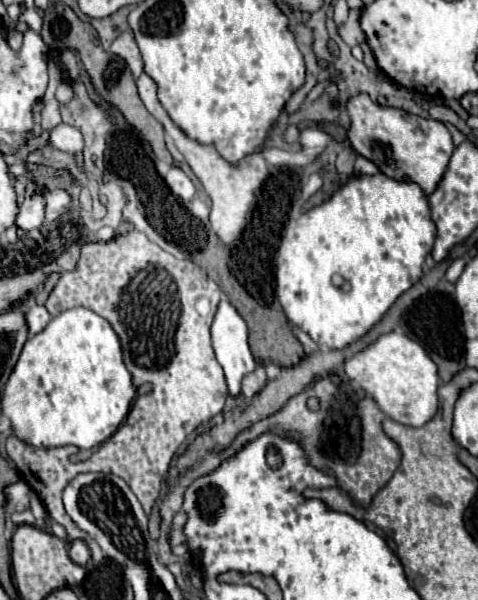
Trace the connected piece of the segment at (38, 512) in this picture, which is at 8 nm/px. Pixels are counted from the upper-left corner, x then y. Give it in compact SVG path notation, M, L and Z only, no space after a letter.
M33 495L33 499L31 499L31 513L35 515L35 527L41 529L45 525L45 507L41 505L37 495Z

